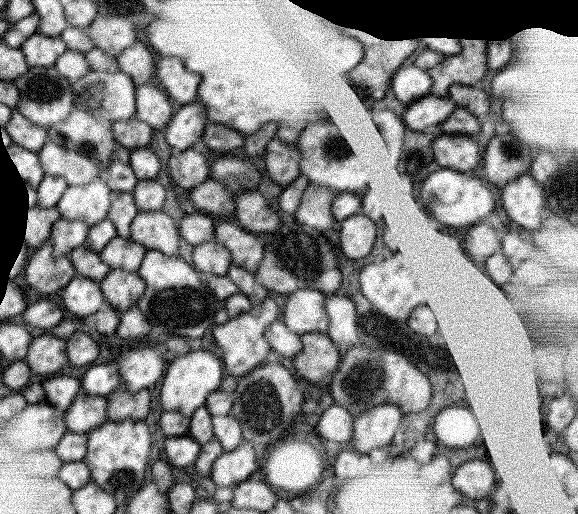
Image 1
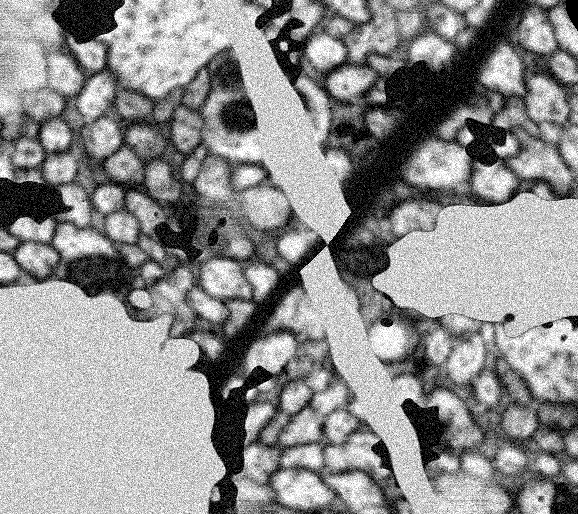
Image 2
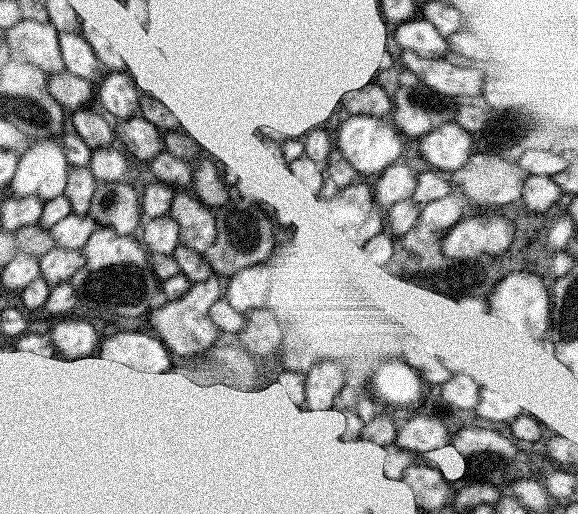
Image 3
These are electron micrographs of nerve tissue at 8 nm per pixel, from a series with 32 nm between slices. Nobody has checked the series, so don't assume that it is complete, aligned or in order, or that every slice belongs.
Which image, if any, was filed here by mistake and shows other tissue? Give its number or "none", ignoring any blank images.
none

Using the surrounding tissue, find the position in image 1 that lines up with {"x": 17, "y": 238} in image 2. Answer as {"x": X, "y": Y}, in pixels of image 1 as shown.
{"x": 107, "y": 265}

